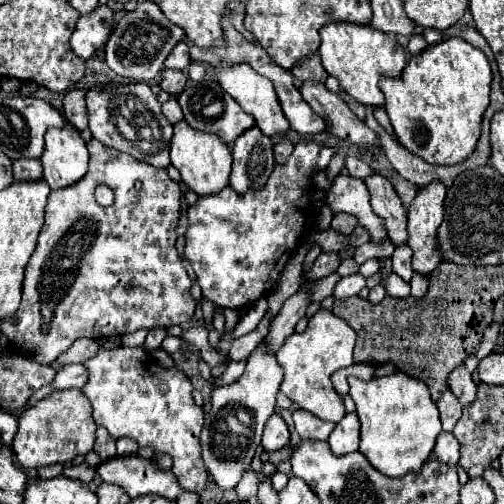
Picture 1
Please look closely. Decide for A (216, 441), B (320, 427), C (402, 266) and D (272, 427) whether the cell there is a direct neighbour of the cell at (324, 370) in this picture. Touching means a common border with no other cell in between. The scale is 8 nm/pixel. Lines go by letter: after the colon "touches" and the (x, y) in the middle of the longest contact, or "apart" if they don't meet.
A: touches (282, 368)
B: touches (315, 415)
C: apart
D: apart

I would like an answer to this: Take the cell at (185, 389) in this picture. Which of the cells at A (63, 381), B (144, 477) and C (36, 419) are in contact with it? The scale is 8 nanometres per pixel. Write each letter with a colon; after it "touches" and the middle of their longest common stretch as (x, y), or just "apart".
A: touches (86, 374)
B: touches (175, 480)
C: touches (91, 407)

